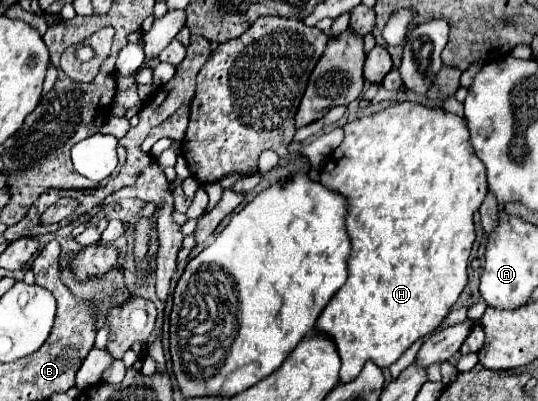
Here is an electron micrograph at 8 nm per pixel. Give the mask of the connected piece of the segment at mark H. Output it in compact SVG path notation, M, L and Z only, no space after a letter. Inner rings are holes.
M398 102L386 110L380 110L372 116L364 116L358 120L352 120L344 126L344 140L342 144L334 150L334 154L330 156L330 160L324 164L322 172L320 172L320 180L324 186L338 190L340 194L350 198L350 210L348 210L348 218L346 218L346 226L348 226L348 234L352 238L352 254L348 258L348 280L346 284L332 296L332 300L328 302L328 306L322 310L316 328L320 332L326 332L338 346L338 354L342 358L342 368L340 368L340 382L348 382L354 380L364 362L366 360L374 360L380 368L390 366L392 362L396 362L400 358L400 354L418 338L422 338L424 334L432 332L442 318L448 314L448 310L452 308L452 304L458 300L460 292L464 290L466 282L468 282L468 258L470 258L470 250L474 246L476 240L476 232L474 232L474 212L480 210L486 194L488 194L488 184L486 184L486 168L484 164L474 156L470 144L468 144L468 128L462 116L458 114L448 114L444 108L430 108L430 106L422 106L416 102Z

